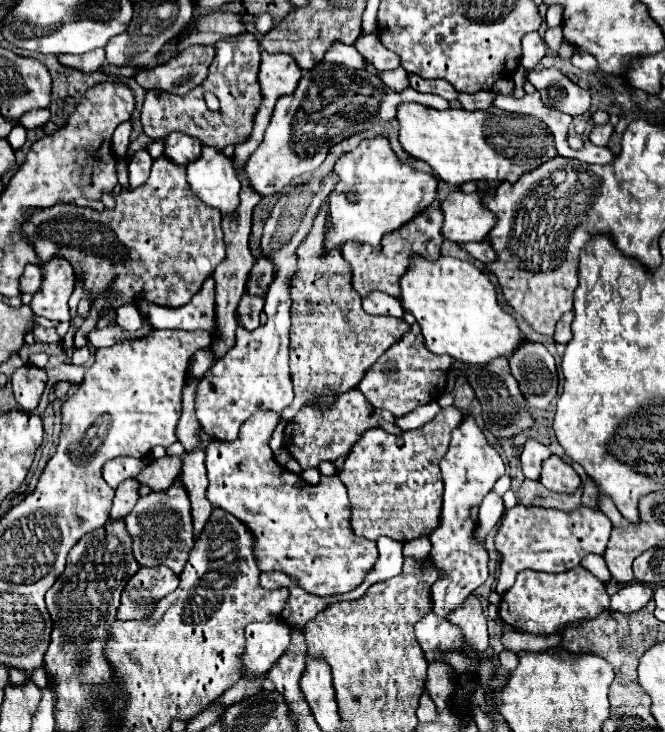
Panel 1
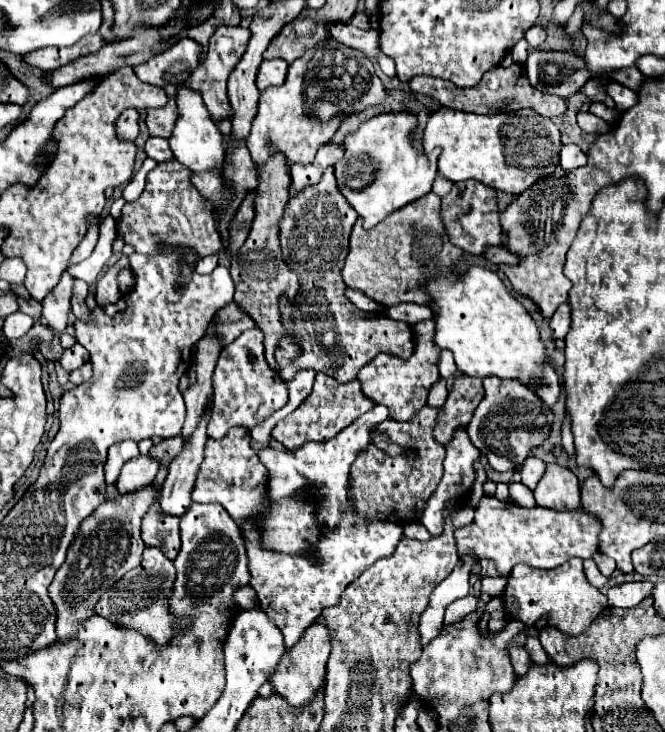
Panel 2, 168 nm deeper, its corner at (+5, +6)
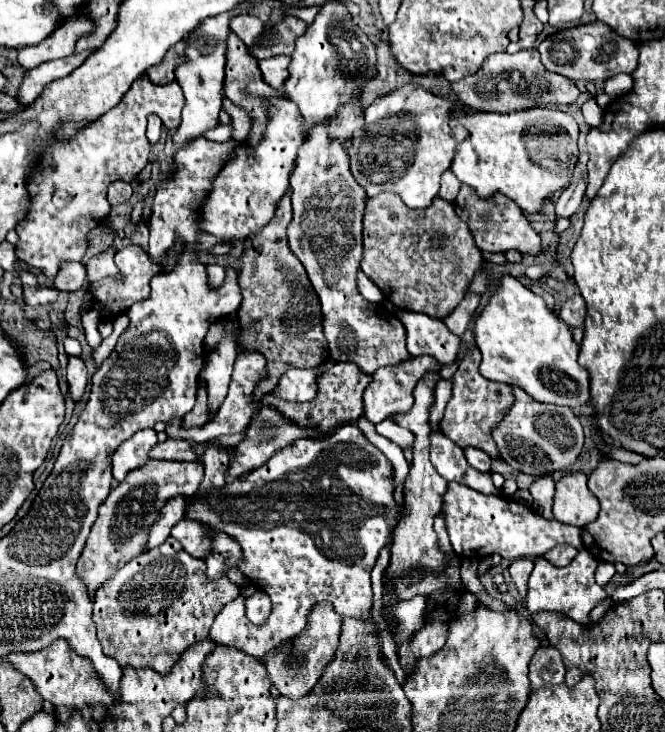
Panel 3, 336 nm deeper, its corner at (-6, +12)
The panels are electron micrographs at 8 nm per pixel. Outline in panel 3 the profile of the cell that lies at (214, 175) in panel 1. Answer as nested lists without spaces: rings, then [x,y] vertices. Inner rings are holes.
[[[219,14],[211,16],[209,20],[203,20],[199,28],[195,28],[189,36],[189,48],[187,48],[187,62],[179,64],[175,70],[175,80],[183,88],[185,94],[185,108],[183,108],[183,122],[173,134],[173,144],[177,148],[183,148],[183,144],[189,144],[191,140],[201,138],[207,130],[219,126],[219,112],[223,102],[223,78],[225,78],[225,40],[229,34],[229,16]]]

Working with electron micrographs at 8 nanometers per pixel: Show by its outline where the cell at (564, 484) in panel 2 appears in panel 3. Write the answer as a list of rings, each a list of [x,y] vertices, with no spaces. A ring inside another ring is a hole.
[[[583,472],[563,474],[555,484],[553,518],[579,528],[593,522],[599,514],[599,500],[587,488],[587,476]]]

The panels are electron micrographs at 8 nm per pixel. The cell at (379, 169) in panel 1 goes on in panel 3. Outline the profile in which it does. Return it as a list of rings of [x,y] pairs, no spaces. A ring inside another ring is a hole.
[[[413,84],[377,98],[365,110],[365,130],[355,132],[347,150],[351,172],[367,196],[373,198],[379,192],[393,192],[407,208],[427,208],[439,194],[441,174],[451,166],[455,138],[449,120],[459,114],[463,114],[461,106]]]

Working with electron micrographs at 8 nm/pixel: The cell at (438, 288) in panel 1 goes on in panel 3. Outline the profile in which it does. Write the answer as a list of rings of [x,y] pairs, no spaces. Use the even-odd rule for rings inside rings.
[[[503,274],[499,278],[497,288],[489,298],[489,304],[483,308],[483,312],[479,316],[473,318],[473,328],[471,330],[473,330],[475,344],[477,344],[477,348],[481,350],[481,356],[483,356],[479,372],[487,380],[517,384],[529,396],[533,396],[537,402],[561,404],[561,406],[569,406],[569,408],[575,408],[575,410],[583,404],[591,404],[587,372],[577,364],[579,346],[575,344],[569,326],[549,312],[543,298],[533,294],[527,286],[523,286],[511,274]]]

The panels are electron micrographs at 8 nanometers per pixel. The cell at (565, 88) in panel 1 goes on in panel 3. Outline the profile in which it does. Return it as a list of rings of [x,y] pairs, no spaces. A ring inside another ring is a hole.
[[[601,22],[567,28],[567,30],[559,30],[551,34],[539,44],[539,54],[541,54],[543,66],[547,66],[549,72],[567,76],[573,82],[607,80],[621,72],[631,74],[637,68],[637,58],[639,58],[639,50],[635,44],[631,44],[629,40],[623,40],[621,36],[615,36],[615,32]]]

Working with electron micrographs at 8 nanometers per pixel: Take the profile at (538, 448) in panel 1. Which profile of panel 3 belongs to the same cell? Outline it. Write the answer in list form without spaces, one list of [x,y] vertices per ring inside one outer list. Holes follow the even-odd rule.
[[[543,476],[543,480],[535,480],[533,486],[529,488],[535,506],[539,508],[537,512],[543,514],[545,518],[553,516],[551,514],[551,504],[553,504],[553,492],[555,492],[555,482],[551,476]]]

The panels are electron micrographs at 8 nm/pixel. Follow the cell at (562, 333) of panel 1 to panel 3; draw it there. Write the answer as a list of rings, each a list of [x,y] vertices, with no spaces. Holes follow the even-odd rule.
[[[575,294],[573,298],[569,298],[569,300],[561,306],[559,318],[561,318],[569,328],[583,326],[583,320],[585,320],[585,300],[583,300],[583,296]]]

